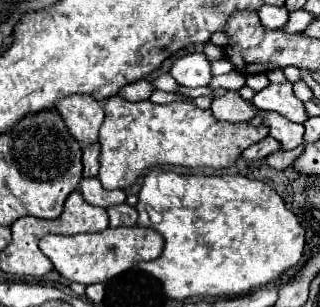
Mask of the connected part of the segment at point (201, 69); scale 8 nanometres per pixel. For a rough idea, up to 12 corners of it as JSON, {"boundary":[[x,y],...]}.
{"boundary":[[203,53],[175,59],[169,75],[183,87],[211,81]]}

